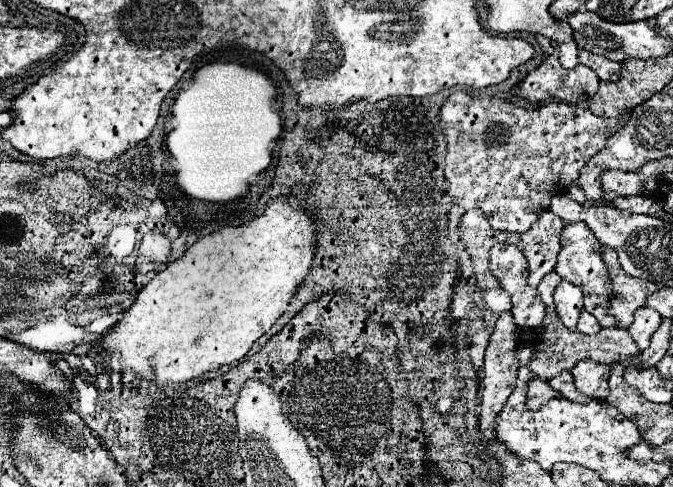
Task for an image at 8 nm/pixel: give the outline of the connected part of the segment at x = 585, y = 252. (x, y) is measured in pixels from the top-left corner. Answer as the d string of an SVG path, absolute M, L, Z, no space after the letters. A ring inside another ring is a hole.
M584 222L566 224L562 234L560 234L560 252L558 252L556 272L582 290L584 308L590 314L594 314L604 328L610 328L610 326L614 326L614 318L608 314L606 304L608 304L608 296L612 292L612 286L610 286L610 280L608 280L606 266L600 258L600 248L602 248L602 244L594 238L594 234L590 232L590 228Z

